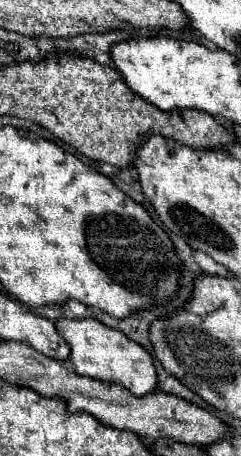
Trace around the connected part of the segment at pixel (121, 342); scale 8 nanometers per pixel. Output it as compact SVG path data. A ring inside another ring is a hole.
M57 319L55 327L57 327L57 333L71 347L67 363L73 365L73 369L79 377L89 377L89 379L103 381L109 385L117 383L117 385L125 387L127 391L131 391L135 397L141 397L155 389L157 375L155 375L151 355L141 345L137 345L135 341L125 337L121 331L107 327L97 319L79 319L79 321Z

